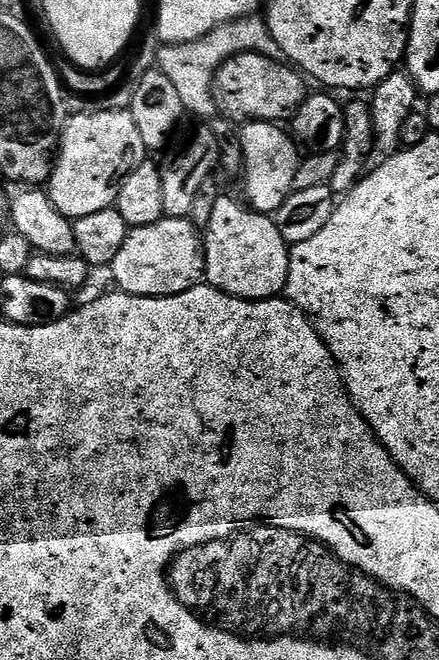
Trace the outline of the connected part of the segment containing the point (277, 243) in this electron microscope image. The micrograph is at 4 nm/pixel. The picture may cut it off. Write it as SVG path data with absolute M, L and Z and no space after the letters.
M224 194L217 195L213 202L212 213L206 219L208 233L205 231L202 236L204 276L213 288L243 300L279 297L288 286L290 245L278 234L271 215L241 204Z

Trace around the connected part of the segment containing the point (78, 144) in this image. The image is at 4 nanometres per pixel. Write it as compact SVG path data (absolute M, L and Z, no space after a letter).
M122 110L122 112L80 112L77 116L69 115L64 125L64 131L60 133L60 146L52 166L52 174L46 181L47 194L57 210L71 221L82 218L86 214L94 214L94 210L106 210L115 205L116 190L120 187L121 180L130 175L144 159L146 159L146 149L142 142L142 135L140 135L138 126L135 125L134 118L128 110Z

